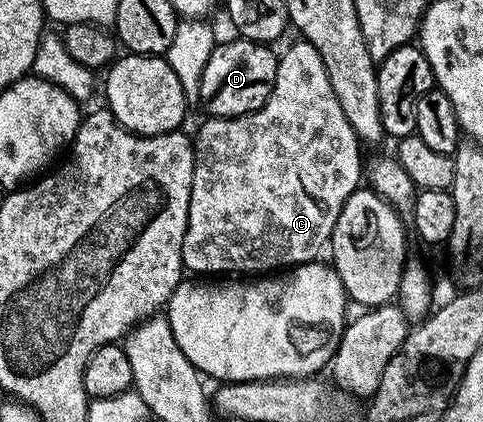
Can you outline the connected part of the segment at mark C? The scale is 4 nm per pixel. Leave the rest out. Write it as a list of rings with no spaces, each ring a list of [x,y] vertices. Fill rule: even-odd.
[[[303,38],[297,39],[297,44],[292,44],[283,53],[278,56],[278,74],[274,78],[274,90],[270,94],[270,98],[266,98],[266,102],[257,112],[251,112],[245,116],[229,116],[227,118],[208,118],[205,124],[201,126],[200,133],[195,133],[194,147],[196,149],[196,161],[194,162],[194,178],[190,186],[190,210],[188,211],[188,225],[186,226],[186,234],[182,242],[182,258],[184,259],[184,267],[189,273],[191,272],[209,272],[209,277],[216,278],[219,272],[248,272],[244,274],[272,274],[277,270],[288,270],[298,264],[306,264],[317,259],[316,256],[320,251],[325,251],[326,245],[331,241],[332,231],[338,222],[338,214],[342,214],[342,206],[346,202],[346,198],[350,198],[350,194],[355,192],[362,184],[362,160],[360,164],[360,148],[362,149],[361,140],[356,137],[356,131],[350,126],[350,122],[346,118],[346,114],[342,110],[342,106],[338,102],[338,98],[334,94],[334,86],[330,86],[330,78],[326,66],[322,62],[322,54],[318,54],[318,50],[314,50],[314,46],[309,40]]]

